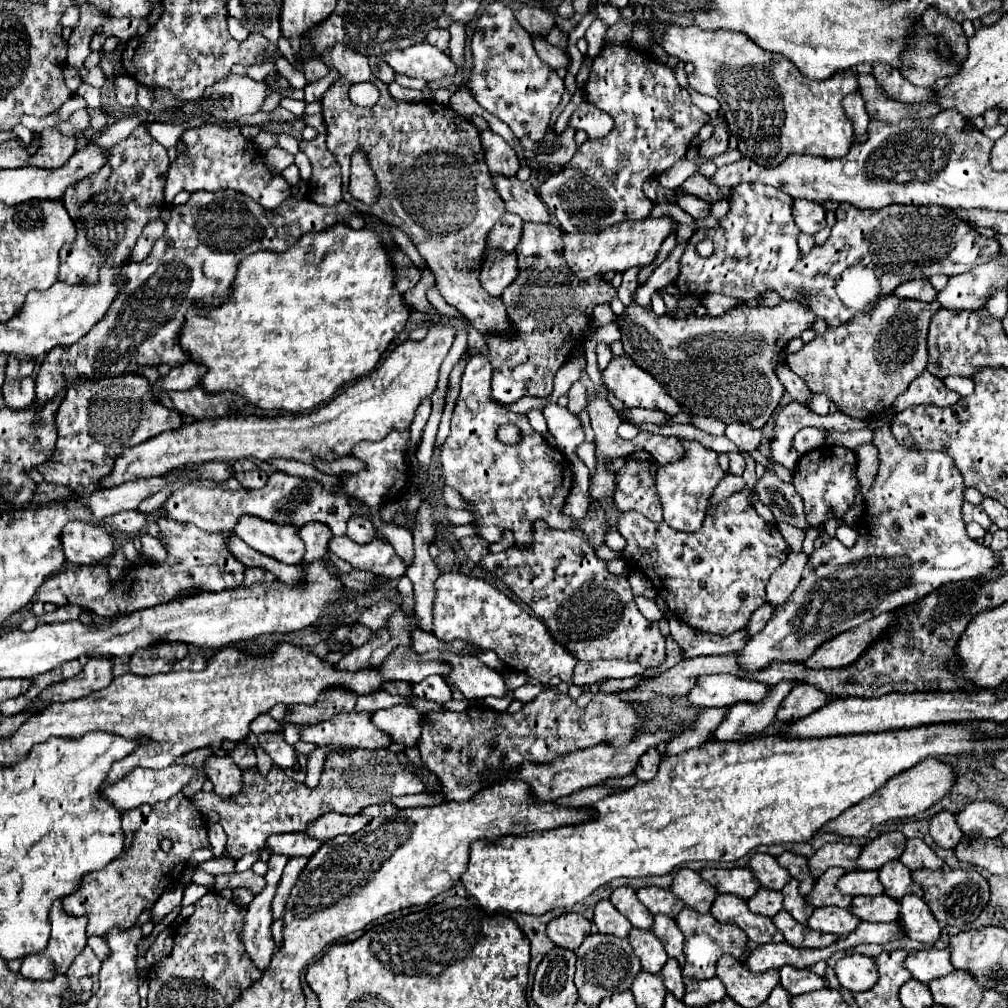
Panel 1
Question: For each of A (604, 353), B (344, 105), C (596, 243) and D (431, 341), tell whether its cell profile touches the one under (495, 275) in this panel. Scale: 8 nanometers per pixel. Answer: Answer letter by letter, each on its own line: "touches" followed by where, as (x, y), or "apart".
A: apart
B: touches (481, 281)
C: apart
D: apart

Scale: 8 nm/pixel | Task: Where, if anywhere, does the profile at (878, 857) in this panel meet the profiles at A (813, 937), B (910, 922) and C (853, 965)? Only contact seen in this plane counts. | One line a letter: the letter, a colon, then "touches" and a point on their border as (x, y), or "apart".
A: apart
B: apart
C: apart

